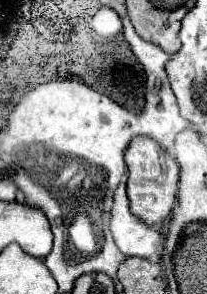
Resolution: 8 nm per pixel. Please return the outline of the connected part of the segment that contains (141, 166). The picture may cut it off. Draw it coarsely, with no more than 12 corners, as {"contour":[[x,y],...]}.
{"contour":[[152,138],[126,150],[130,212],[162,224],[176,206],[178,164]]}

